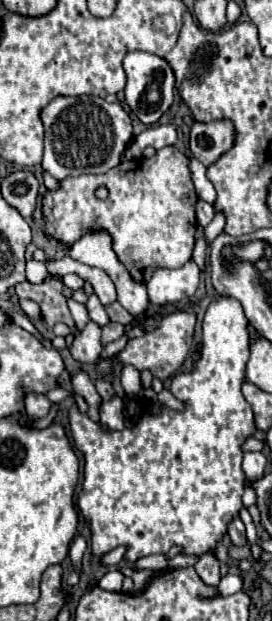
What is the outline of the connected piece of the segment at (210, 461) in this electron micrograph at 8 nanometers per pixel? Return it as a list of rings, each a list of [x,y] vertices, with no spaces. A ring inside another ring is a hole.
[[[217,296],[207,312],[205,312],[205,318],[203,318],[203,346],[201,346],[201,358],[199,362],[193,366],[193,370],[189,374],[175,374],[173,376],[173,382],[171,382],[171,392],[175,398],[179,398],[183,404],[185,404],[185,412],[173,412],[169,408],[163,408],[161,414],[149,414],[149,412],[143,412],[133,428],[125,428],[123,432],[115,432],[115,430],[109,430],[105,432],[101,424],[95,424],[89,420],[87,414],[79,414],[77,406],[73,406],[69,410],[69,422],[71,422],[71,434],[75,438],[75,446],[83,452],[85,456],[85,474],[83,474],[83,490],[77,498],[77,504],[83,512],[83,516],[89,520],[91,524],[91,548],[93,548],[93,554],[95,556],[101,556],[101,554],[107,554],[109,550],[121,546],[121,544],[127,544],[129,550],[125,554],[127,560],[137,560],[141,556],[149,556],[149,554],[165,554],[169,552],[171,546],[183,546],[185,554],[205,554],[207,550],[215,548],[217,540],[227,532],[227,524],[233,516],[239,514],[239,510],[243,508],[241,504],[241,496],[243,496],[243,480],[245,480],[245,474],[241,470],[241,444],[245,442],[247,436],[251,436],[255,432],[255,424],[253,424],[253,410],[251,410],[251,404],[247,404],[247,400],[243,398],[241,394],[241,384],[245,380],[245,362],[249,360],[249,338],[251,338],[251,332],[249,332],[249,320],[243,312],[243,306],[239,304],[239,300],[231,300],[231,296]]]

